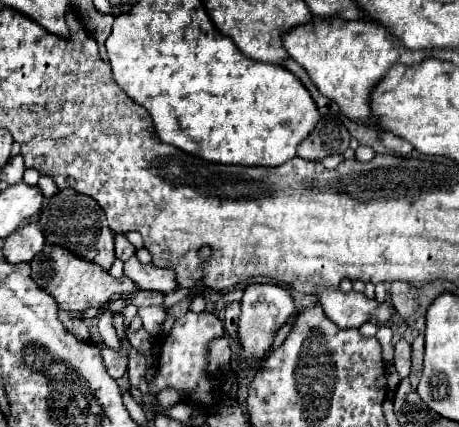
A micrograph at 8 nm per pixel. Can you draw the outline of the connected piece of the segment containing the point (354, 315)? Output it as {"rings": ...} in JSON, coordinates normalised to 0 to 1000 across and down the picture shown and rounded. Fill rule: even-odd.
{"rings":[[[712,674],[682,689],[691,712],[704,721],[717,749],[725,749],[739,768],[782,768],[791,754],[813,749],[834,759],[856,740],[856,717],[834,712],[821,717],[817,703],[804,703],[795,689],[773,679],[747,684],[739,674]]]}

